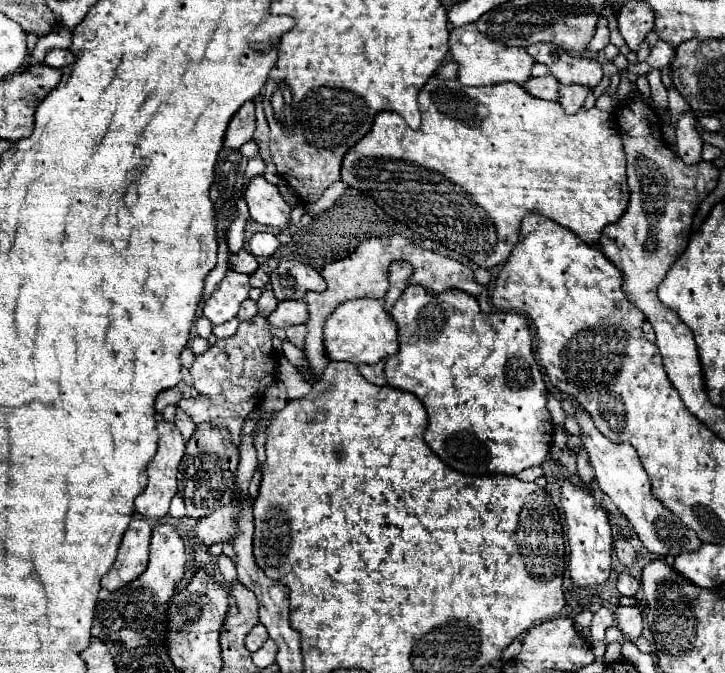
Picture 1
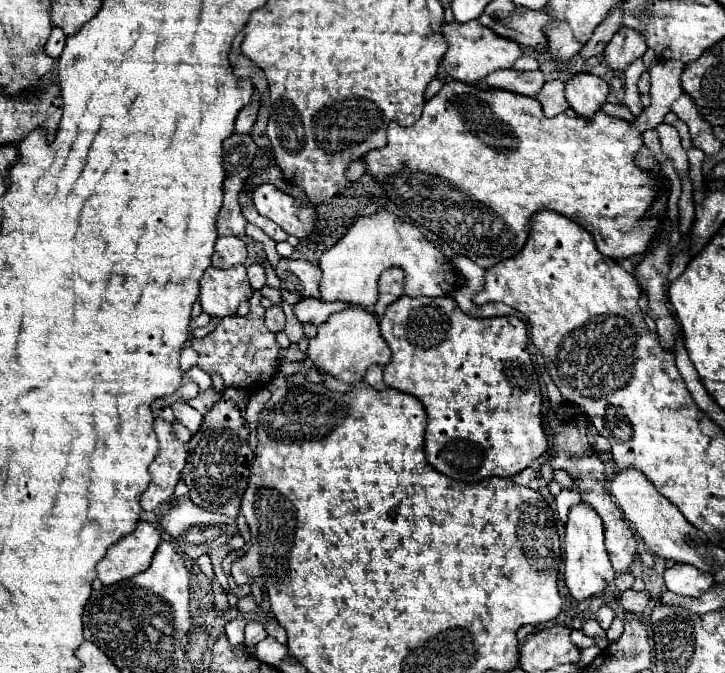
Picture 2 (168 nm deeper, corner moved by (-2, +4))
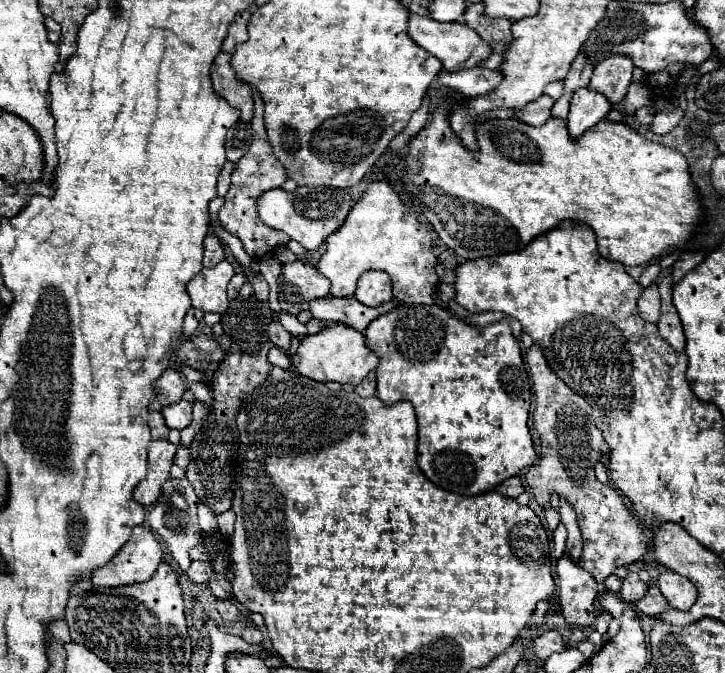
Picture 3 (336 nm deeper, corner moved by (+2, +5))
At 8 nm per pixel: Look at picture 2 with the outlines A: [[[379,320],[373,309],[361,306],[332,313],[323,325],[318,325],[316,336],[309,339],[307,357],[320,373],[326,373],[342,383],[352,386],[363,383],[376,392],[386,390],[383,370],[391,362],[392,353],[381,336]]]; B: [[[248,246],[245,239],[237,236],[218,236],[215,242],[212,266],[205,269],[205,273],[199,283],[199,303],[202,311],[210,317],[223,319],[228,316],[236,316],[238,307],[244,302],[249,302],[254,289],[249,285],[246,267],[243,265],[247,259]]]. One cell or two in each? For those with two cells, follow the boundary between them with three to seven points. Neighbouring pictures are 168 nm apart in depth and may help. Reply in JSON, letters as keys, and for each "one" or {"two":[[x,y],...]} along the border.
{"A":{"two":[[383,366],[372,364],[364,373],[361,379],[362,382]]},"B":{"two":[[242,264],[234,264],[227,268],[212,266]]}}

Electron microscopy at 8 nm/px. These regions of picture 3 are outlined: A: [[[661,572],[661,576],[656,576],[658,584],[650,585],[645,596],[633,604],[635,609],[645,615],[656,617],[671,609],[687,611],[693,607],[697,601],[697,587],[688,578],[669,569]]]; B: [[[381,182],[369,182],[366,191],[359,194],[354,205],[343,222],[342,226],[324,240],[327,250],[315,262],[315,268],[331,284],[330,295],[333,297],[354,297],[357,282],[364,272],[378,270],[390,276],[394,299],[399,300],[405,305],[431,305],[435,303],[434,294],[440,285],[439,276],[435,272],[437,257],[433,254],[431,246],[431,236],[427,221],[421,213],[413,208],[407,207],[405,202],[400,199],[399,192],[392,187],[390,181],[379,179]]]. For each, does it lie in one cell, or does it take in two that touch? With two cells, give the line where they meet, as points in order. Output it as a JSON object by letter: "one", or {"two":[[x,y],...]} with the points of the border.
{"A":{"two":[[657,584],[658,589],[672,608]]},"B":"one"}

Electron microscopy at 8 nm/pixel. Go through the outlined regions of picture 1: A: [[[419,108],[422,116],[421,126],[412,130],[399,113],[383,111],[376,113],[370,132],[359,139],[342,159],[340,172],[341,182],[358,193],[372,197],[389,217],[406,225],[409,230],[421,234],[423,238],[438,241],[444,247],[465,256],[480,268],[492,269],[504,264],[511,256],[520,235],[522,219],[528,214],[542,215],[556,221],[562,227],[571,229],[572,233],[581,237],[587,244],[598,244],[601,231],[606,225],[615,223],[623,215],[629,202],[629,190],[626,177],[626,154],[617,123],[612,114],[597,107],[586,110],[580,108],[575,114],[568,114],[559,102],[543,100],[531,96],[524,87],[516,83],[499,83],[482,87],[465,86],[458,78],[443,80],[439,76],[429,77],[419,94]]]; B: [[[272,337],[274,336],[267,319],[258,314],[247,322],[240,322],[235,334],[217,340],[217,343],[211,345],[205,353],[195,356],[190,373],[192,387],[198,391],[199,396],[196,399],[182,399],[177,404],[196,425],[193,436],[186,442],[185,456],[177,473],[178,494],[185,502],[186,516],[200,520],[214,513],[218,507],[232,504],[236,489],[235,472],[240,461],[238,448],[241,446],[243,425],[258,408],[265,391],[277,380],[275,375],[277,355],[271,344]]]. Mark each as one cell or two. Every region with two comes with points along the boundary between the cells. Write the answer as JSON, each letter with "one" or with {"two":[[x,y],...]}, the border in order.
{"A":"one","B":{"two":[[196,426],[201,422],[211,422],[222,426],[230,436],[231,442],[237,448]]}}

